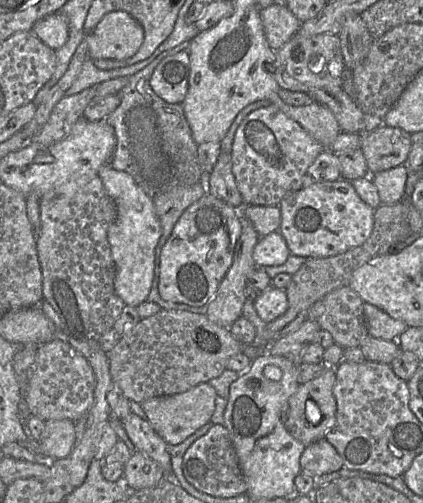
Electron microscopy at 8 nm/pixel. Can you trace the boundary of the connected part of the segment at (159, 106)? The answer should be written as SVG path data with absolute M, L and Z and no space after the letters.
M185 41L161 53L141 71L130 76L128 84L118 93L121 102L106 118L106 121L114 128L116 137L116 146L108 164L116 170L129 173L134 178L151 198L161 223L162 234L155 248L154 276L147 300L157 303L162 309L187 310L205 314L206 305L190 307L181 303L165 301L160 297L158 290L162 248L183 212L205 193L201 182L181 183L177 178L176 163L178 161L196 161L198 144L193 139L182 104L168 103L159 97L151 88L150 79L164 58L181 51L188 51L190 42Z

